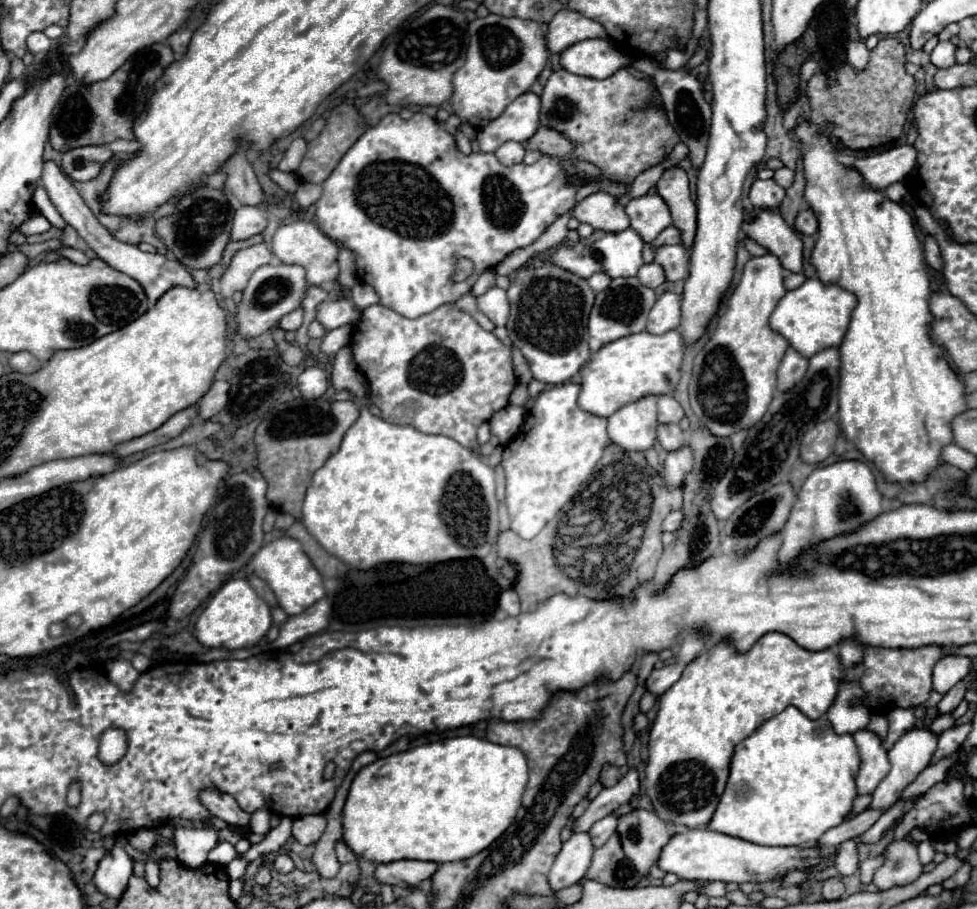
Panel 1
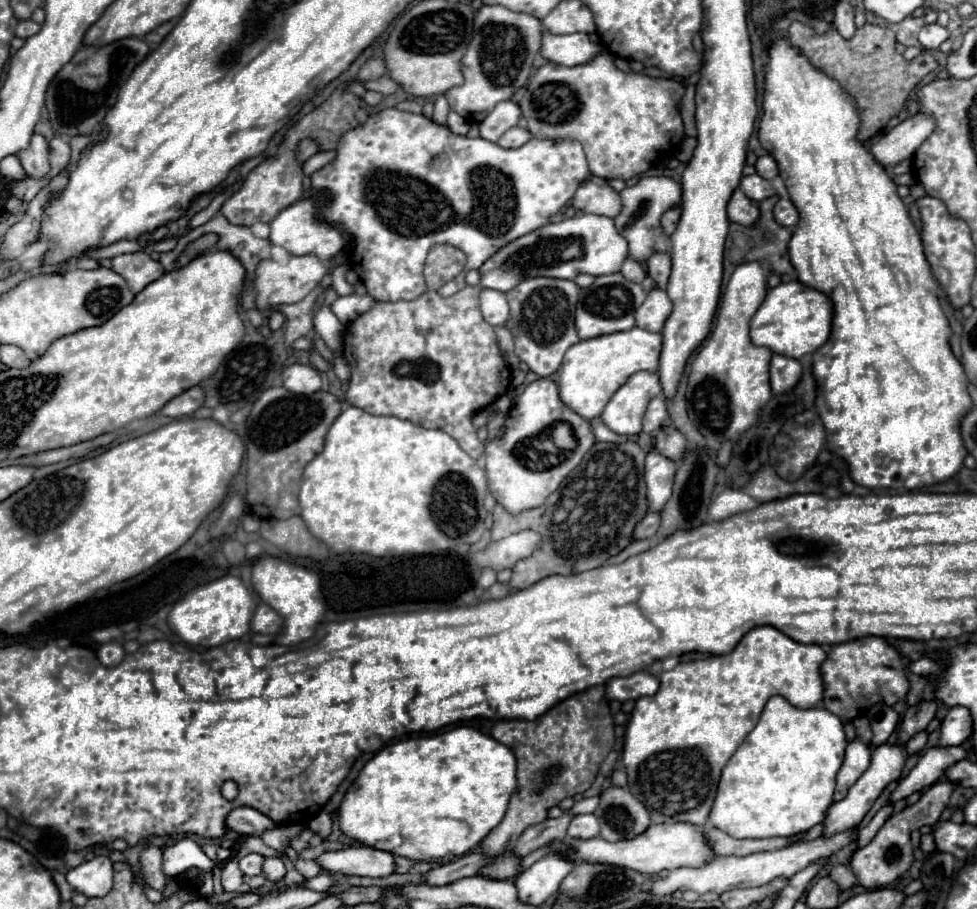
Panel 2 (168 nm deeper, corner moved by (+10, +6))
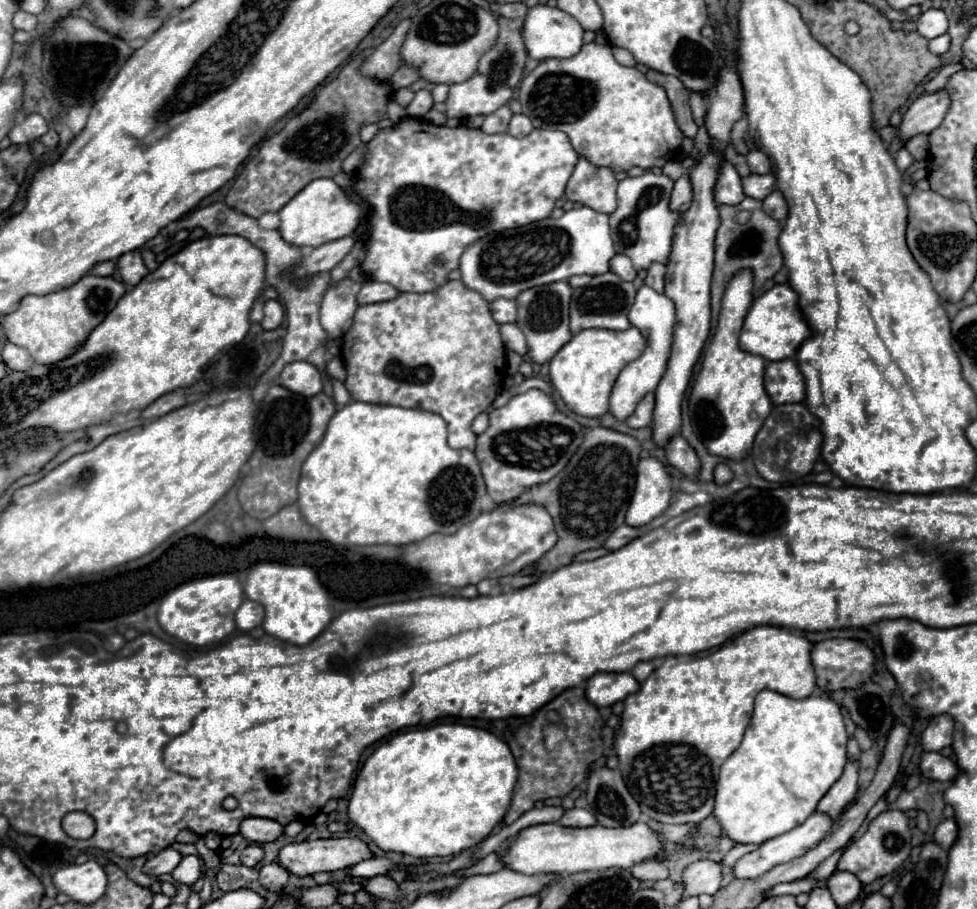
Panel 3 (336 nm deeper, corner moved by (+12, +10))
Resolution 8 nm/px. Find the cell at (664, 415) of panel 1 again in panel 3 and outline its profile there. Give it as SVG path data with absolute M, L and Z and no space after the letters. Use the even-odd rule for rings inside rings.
M647 394L635 408L635 412L625 420L629 428L645 428L653 422L653 406L655 406L655 394Z

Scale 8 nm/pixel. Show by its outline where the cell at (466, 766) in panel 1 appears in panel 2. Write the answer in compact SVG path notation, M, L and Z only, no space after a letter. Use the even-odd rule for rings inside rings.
M459 726L439 736L425 736L391 744L369 760L339 806L341 832L369 848L423 862L451 862L471 852L503 820L509 798L517 786L517 760L511 748L475 728Z

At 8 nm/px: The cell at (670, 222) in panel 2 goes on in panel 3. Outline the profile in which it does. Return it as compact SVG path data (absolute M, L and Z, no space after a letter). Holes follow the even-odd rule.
M683 174L675 182L675 188L673 188L673 194L671 194L671 210L685 212L689 208L691 200L693 200L693 186L691 186L691 180L689 180L689 174Z

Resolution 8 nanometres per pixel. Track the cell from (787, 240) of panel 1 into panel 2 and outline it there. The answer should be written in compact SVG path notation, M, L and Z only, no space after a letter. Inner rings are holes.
M735 190L729 206L727 206L727 216L731 222L741 224L751 228L755 220L759 220L759 204L751 198L747 198L741 190Z

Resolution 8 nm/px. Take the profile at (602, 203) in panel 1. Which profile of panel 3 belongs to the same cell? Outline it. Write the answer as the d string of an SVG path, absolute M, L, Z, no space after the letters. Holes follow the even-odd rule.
M579 156L577 166L567 182L565 196L571 202L579 202L603 214L611 214L617 208L615 188L617 180L611 168L597 168Z

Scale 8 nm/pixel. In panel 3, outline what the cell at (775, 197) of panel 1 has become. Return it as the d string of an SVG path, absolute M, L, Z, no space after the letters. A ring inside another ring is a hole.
M751 174L743 178L743 192L755 200L763 200L765 196L769 196L769 192L773 192L773 186L775 186L773 174L765 174L765 176Z

